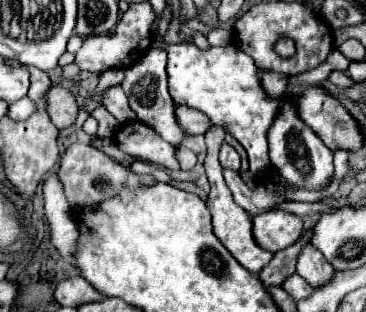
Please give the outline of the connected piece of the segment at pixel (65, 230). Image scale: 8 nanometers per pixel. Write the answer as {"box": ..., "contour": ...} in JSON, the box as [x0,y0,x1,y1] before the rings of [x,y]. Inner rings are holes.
{"box":[43,173,77,257],"contour":[[[51,173],[43,183],[43,197],[45,197],[45,217],[51,227],[51,243],[61,251],[63,257],[73,255],[75,239],[77,239],[77,223],[73,221],[73,213],[67,197],[63,193],[63,183],[59,181],[57,173]]]}

